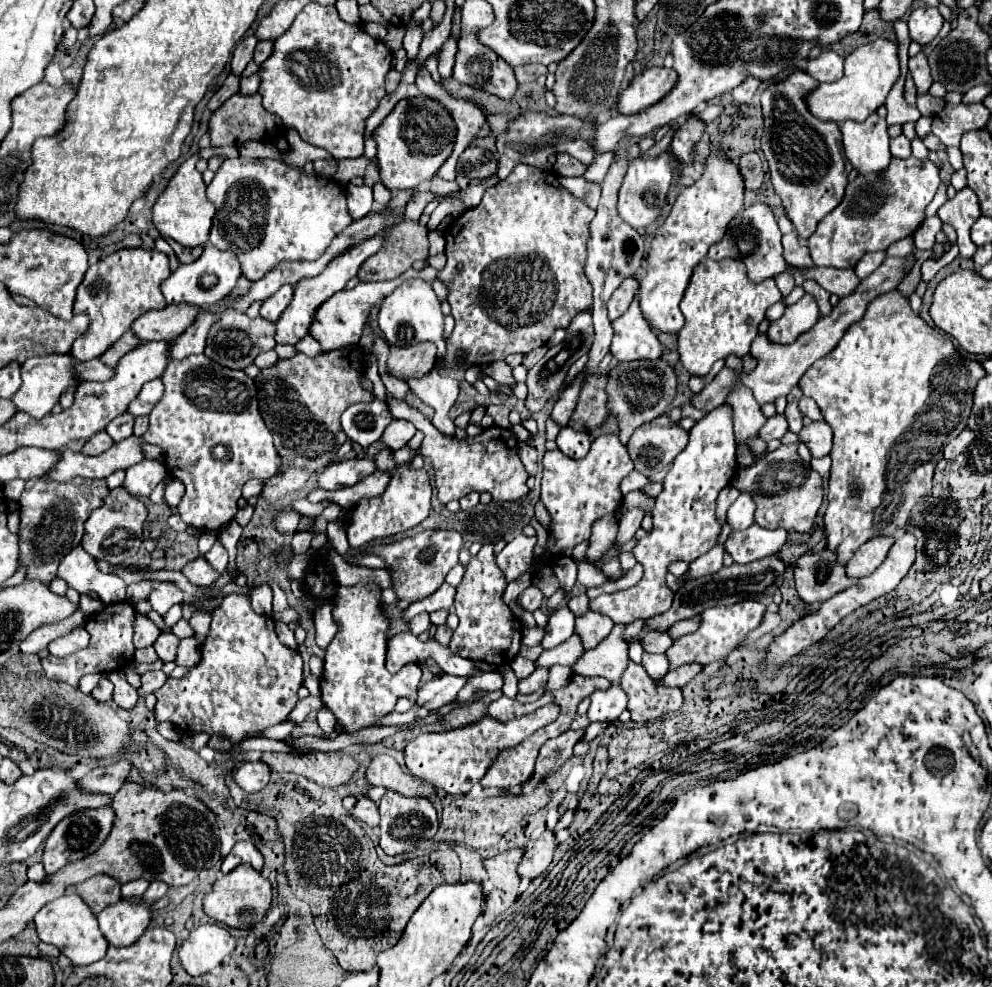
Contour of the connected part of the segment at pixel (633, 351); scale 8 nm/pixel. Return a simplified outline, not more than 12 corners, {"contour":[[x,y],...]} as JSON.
{"contour":[[638,308],[612,322],[616,360],[658,360],[662,346]]}

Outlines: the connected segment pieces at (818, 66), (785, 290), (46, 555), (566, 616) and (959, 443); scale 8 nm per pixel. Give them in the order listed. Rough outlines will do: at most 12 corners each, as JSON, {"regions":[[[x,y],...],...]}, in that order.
{"regions":[[[822,50],[808,60],[808,74],[818,82],[842,78],[844,58]],[[780,272],[774,278],[782,296],[794,288],[794,276],[790,272]],[[26,480],[20,564],[50,582],[106,480]],[[562,606],[548,618],[542,648],[566,642],[576,616]],[[968,428],[944,448],[946,460],[956,458],[974,440]]]}

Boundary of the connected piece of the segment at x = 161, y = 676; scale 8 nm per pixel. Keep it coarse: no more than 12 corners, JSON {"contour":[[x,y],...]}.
{"contour":[[162,670],[142,674],[142,690],[156,692],[166,682]]}

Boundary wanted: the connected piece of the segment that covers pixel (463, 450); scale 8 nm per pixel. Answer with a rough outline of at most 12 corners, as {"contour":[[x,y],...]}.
{"contour":[[388,396],[394,418],[426,438],[438,500],[472,490],[494,500],[528,494],[528,474],[510,428],[476,438],[438,432],[420,410]]}

